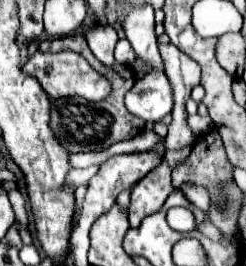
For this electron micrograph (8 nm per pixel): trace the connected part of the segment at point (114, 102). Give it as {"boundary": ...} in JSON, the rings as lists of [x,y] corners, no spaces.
{"boundary":[[[75,34],[60,39],[44,39],[40,41],[40,51],[42,53],[60,53],[60,51],[71,50],[80,53],[89,62],[92,68],[102,73],[112,83],[112,93],[108,95],[108,99],[92,103],[86,101],[82,97],[66,97],[66,99],[52,99],[52,107],[50,107],[50,129],[56,135],[58,143],[68,151],[68,153],[80,153],[80,151],[102,151],[106,147],[110,147],[112,143],[124,141],[124,139],[132,139],[136,137],[142,129],[144,129],[144,121],[132,117],[132,113],[128,113],[128,109],[124,107],[124,95],[126,91],[132,89],[132,85],[136,83],[136,73],[130,65],[126,63],[118,63],[116,67],[105,67],[99,62],[91,52],[86,39],[80,34]]]}

